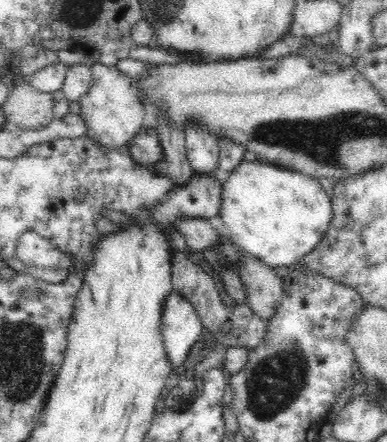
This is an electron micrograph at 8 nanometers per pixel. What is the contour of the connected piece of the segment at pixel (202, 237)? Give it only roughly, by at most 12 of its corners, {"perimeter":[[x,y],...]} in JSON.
{"perimeter":[[180,219],[188,250],[203,253],[220,246],[219,232],[204,219]]}

